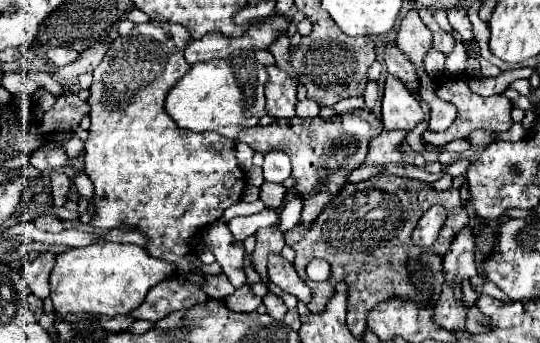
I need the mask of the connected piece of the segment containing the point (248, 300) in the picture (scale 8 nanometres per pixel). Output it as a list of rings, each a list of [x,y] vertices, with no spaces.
[[[246,284],[242,290],[238,288],[232,296],[228,296],[228,298],[226,298],[226,304],[228,304],[228,308],[234,310],[234,312],[254,312],[254,310],[262,304],[262,298],[254,296],[254,294],[250,292],[250,286]]]

